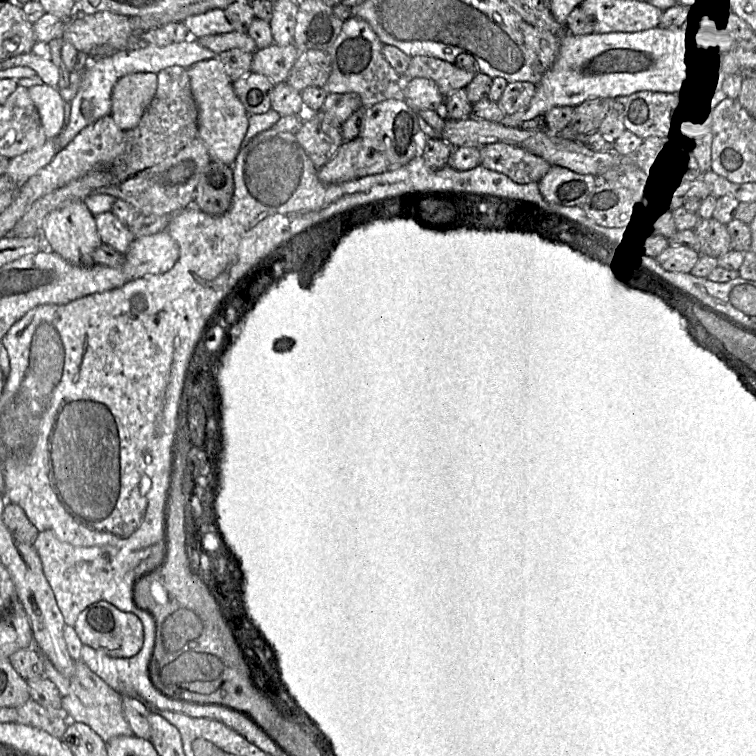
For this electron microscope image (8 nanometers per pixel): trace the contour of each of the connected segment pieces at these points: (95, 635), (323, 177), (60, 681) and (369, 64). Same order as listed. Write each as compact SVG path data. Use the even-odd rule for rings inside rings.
M99 601L82 611L73 626L83 645L97 650L111 658L131 658L143 646L143 626L131 613L123 612L106 601Z
M358 136L342 143L334 156L318 170L318 177L325 184L338 184L389 169L385 155Z
M43 657L43 662L45 678L57 687L62 710L68 720L88 725L106 743L115 737L134 736L124 716L122 696L93 673L85 663L81 660L75 661L73 674L66 677L60 674L48 659Z
M353 16L345 20L338 37L328 49L331 73L323 86L327 93L355 92L361 98L362 108L369 108L390 98L401 97L404 79L383 56L383 46L368 22Z

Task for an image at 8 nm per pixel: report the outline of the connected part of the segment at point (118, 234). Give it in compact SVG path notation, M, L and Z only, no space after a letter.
M111 212L96 215L95 222L102 243L125 255L131 243L136 239L128 227Z

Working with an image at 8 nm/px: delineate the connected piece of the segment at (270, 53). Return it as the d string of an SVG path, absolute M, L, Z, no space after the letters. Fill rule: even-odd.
M273 42L253 52L251 71L265 75L274 84L285 82L299 54L294 43L279 46Z

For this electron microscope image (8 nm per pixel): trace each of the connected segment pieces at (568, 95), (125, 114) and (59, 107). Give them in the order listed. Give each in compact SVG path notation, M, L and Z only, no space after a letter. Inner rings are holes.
M655 27L639 32L592 33L573 35L563 31L560 48L552 66L536 84L536 91L530 103L522 110L507 115L501 123L509 127L520 127L524 121L544 115L555 106L575 107L593 97L615 98L638 91L662 91L677 93L683 87L725 70L723 54L707 43L697 39L681 28Z
M150 72L131 73L116 82L110 115L121 130L129 131L139 124L155 96L157 84L157 75Z
M43 84L29 87L28 90L47 139L55 139L64 128L66 105L58 88Z

